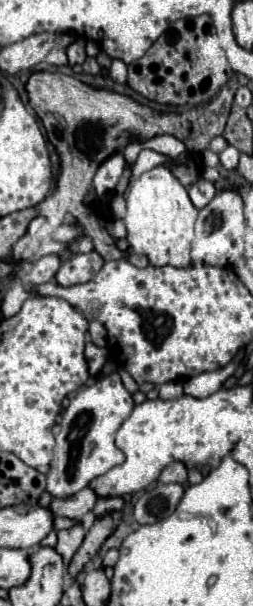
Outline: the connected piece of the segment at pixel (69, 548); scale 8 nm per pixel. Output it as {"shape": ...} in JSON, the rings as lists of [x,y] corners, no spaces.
{"shape":[[[74,525],[72,529],[62,529],[58,531],[58,543],[56,543],[56,551],[62,555],[64,563],[68,565],[72,555],[76,553],[76,549],[80,547],[84,539],[84,529],[82,525]]]}

